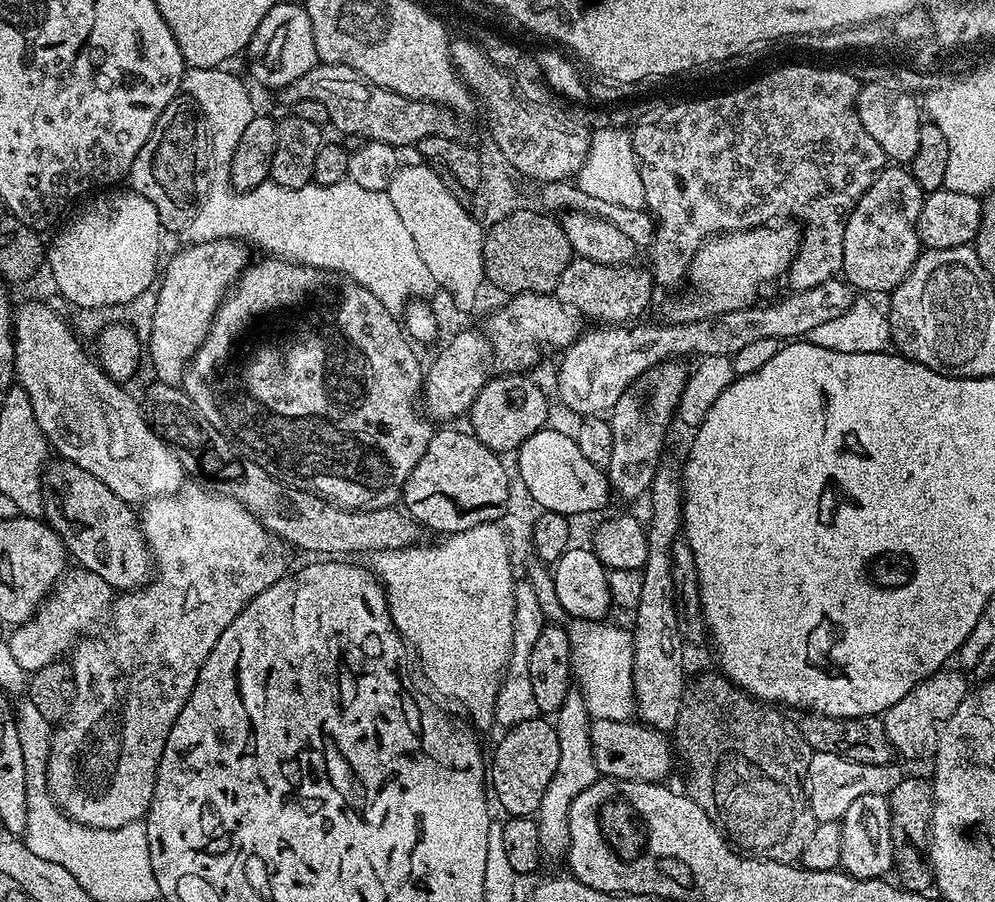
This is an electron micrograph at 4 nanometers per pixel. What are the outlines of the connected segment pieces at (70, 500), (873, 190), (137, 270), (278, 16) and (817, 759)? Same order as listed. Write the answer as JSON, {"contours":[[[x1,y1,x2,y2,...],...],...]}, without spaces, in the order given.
{"contours":[[[52,458,45,464,40,493,44,499,43,519,56,529,67,555,71,559,73,556,79,567,104,578,113,590,142,588,148,583,154,561,133,505,118,498,90,470,63,458]],[[904,166,885,167,884,171,877,176,876,181,866,190,866,194,862,194,862,198,848,215,846,234,842,242,842,276,857,293,891,293,893,288,897,288,912,273,912,268,916,265,916,260,922,251,920,235,916,227,918,218,922,214,925,195,924,189,918,186,911,171]],[[108,190,105,191,103,194,97,195,100,196,97,198,97,200,92,200,89,202,88,205,85,206,84,209,81,210,80,213,77,214,76,217,73,218,72,221,69,222,68,225,65,226,64,229,61,230,60,233,57,234,56,237,53,238,52,244,50,240,50,247,47,249,46,252,46,268,49,268,50,271,52,271,52,280,54,283,56,283,56,288,58,291,61,292,62,295,65,296,66,299,69,300,70,303,72,304,77,304,78,307,80,308,112,308,115,306,115,304,128,304,131,302,131,300,136,300,140,296,140,292,144,292,148,288,148,283,155,281,158,276,158,264,156,268,156,235,161,235,162,229,160,226,159,220,156,219,156,211,154,210,154,202,150,202,150,198,142,198,137,194,137,192,133,192,131,190,125,190,125,192,116,192,120,190]],[[277,2,270,14,262,18,254,38,248,43,246,57,248,56,248,68,252,76,264,88,279,90,287,84,293,84,302,74,306,74,318,63,316,43,314,42,314,30,310,26,308,11,303,3,284,4]],[[812,752,806,760,806,771,802,776,802,791,808,809,817,822,821,820,839,821,850,810,854,801,864,796,877,798,889,794,898,786,902,777,899,763,863,764,857,760,847,760,833,752]]]}

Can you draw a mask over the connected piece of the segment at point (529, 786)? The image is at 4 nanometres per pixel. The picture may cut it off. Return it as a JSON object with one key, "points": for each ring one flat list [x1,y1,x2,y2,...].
{"points":[[544,718,515,724,503,733,492,760,490,756,490,792,509,817,531,817,540,807,540,799,558,766,558,734]]}

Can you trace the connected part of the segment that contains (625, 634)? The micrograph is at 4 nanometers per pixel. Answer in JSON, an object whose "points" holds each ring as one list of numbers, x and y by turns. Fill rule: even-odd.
{"points":[[573,619,567,625,572,645,574,684,583,696,592,720,622,722,632,720,636,710,634,698,634,646,632,633,609,622]]}

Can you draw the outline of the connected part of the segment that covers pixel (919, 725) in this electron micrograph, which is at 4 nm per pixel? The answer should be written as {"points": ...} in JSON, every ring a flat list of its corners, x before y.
{"points":[[941,670,927,676,906,698,894,702,882,716,882,727,888,744,897,757,905,756,908,760,920,760,923,756,931,757,936,750,936,743,944,723,958,710,958,706,970,691,970,685,964,681,965,673,960,670,948,672]]}

